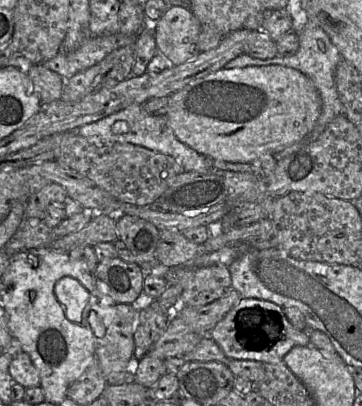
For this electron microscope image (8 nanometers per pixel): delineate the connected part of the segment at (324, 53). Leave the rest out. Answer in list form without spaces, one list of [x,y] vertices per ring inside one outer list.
[[[309,21],[306,23],[304,29],[299,32],[298,38],[299,49],[293,56],[276,56],[271,59],[257,59],[244,53],[230,60],[224,66],[226,69],[232,69],[247,66],[283,65],[297,69],[305,74],[317,88],[321,97],[322,107],[320,115],[313,129],[300,141],[286,147],[280,152],[274,153],[273,156],[275,160],[283,159],[300,150],[302,147],[308,145],[309,143],[315,141],[335,117],[343,114],[343,106],[340,101],[335,82],[336,69],[342,60],[342,56],[339,53],[337,47],[332,43],[329,36],[319,26],[314,23],[310,23]]]

